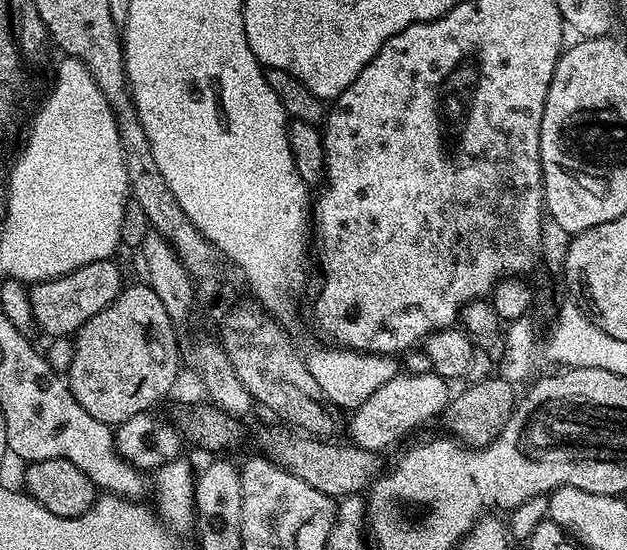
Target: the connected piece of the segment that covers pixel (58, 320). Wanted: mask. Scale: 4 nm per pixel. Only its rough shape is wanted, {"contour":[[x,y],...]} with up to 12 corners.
{"contour":[[116,262],[30,289],[35,326],[69,337],[122,294]]}

